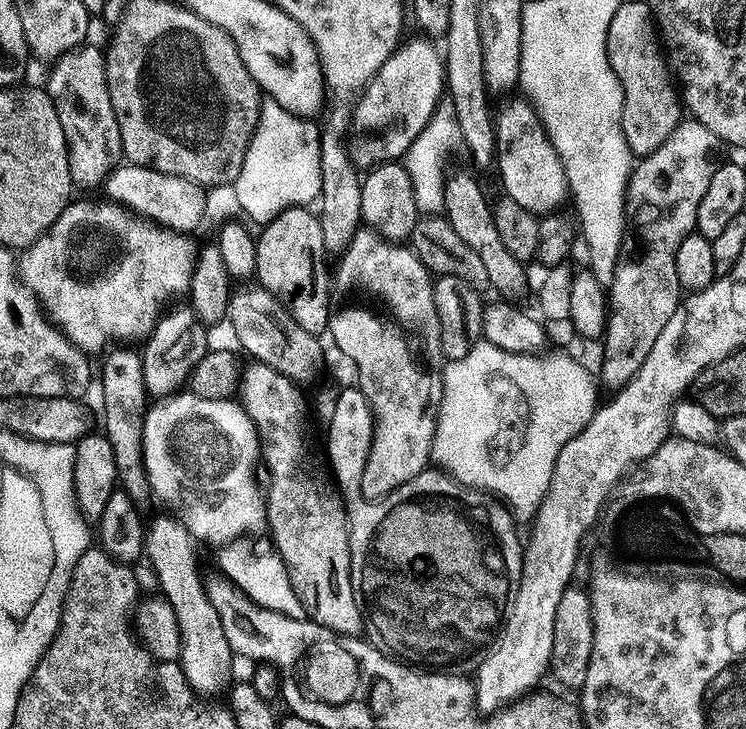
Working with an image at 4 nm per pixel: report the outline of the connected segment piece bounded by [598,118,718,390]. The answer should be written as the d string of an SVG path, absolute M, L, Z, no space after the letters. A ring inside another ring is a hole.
M684 118L657 149L635 161L628 178L628 188L624 191L624 237L620 240L620 256L610 269L612 288L610 284L606 292L608 328L602 337L604 361L600 364L600 376L598 372L598 380L603 387L605 384L611 390L619 390L635 378L658 334L662 334L666 322L670 322L674 310L678 310L682 299L676 265L678 246L682 246L687 236L693 235L698 202L702 202L702 197L706 195L710 178L714 178L714 170L718 166L716 147L716 136L710 134L702 122Z

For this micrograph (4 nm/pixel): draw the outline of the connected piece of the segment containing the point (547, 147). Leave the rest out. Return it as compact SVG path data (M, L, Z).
M523 98L512 100L497 115L494 120L495 127L524 128L516 132L508 141L501 143L494 164L500 167L500 180L504 183L503 195L508 196L518 206L537 214L552 214L563 200L569 199L568 179L564 173L562 162L558 158L550 138L540 127L540 119L536 117L531 104Z

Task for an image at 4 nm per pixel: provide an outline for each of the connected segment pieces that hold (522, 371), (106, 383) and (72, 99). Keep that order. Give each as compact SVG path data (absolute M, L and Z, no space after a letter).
M480 338L473 343L471 350L463 358L447 361L442 369L444 389L442 390L442 402L436 414L436 433L432 439L431 459L435 463L437 460L441 464L439 467L458 483L465 484L468 488L483 490L499 498L512 513L512 519L517 522L535 520L536 512L539 510L541 502L546 498L546 490L550 486L554 462L558 462L558 454L562 454L562 446L566 446L566 442L570 442L570 438L574 438L584 429L586 422L590 422L590 418L596 413L598 407L598 399L596 400L598 384L593 373L592 376L588 373L587 366L579 364L574 357L567 356L564 352L547 352L545 351L543 354L511 352Z
M115 347L112 350L114 352L109 351L103 357L104 377L100 384L104 387L104 416L108 419L106 435L110 446L114 446L119 487L133 500L137 508L144 510L154 500L144 465L144 415L149 410L150 397L142 374L141 353L131 352L128 348L131 347Z
M88 42L65 53L51 66L46 90L54 102L58 122L62 122L62 134L66 134L70 178L77 189L99 189L121 163L124 154L118 118L114 118L114 106L110 106L106 86L104 52Z

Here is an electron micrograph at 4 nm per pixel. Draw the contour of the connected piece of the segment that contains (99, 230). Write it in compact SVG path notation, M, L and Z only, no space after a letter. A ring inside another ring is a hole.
M76 198L68 203L66 210L62 210L62 214L58 214L56 221L31 246L19 253L18 276L24 287L36 298L41 309L46 313L48 320L64 333L65 338L70 343L75 344L87 354L94 354L94 352L100 351L100 353L103 353L105 349L115 345L117 342L132 342L128 340L143 342L147 340L154 330L154 326L159 322L160 317L164 315L166 309L171 305L168 303L175 296L180 296L183 292L185 295L191 289L192 274L198 257L198 245L196 246L191 239L193 239L191 235L164 227L153 220L149 220L147 216L141 215L129 207L124 207L121 203L113 202L111 199L79 200L79 198Z

